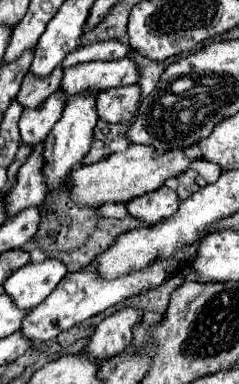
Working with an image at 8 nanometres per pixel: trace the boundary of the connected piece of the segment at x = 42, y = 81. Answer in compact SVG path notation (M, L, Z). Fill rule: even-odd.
M61 64L45 78L39 78L39 76L27 72L27 76L21 84L21 90L17 94L17 100L23 104L23 108L39 106L39 104L43 104L43 100L47 100L47 96L51 96L51 92L55 92L61 86L61 78L63 78Z

